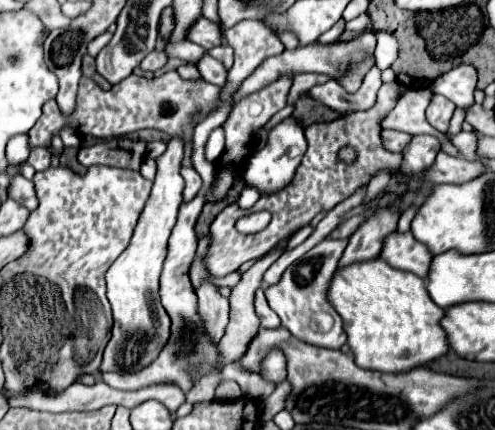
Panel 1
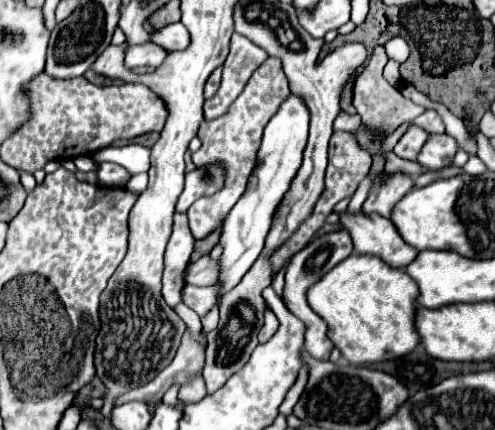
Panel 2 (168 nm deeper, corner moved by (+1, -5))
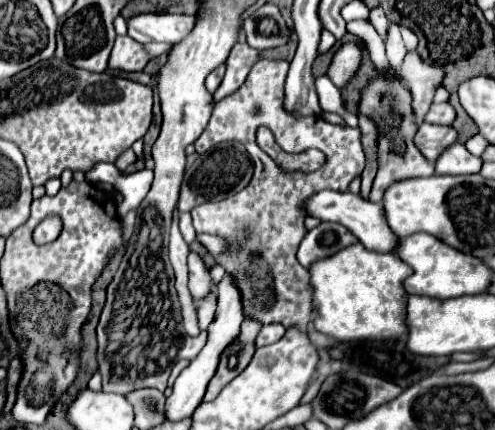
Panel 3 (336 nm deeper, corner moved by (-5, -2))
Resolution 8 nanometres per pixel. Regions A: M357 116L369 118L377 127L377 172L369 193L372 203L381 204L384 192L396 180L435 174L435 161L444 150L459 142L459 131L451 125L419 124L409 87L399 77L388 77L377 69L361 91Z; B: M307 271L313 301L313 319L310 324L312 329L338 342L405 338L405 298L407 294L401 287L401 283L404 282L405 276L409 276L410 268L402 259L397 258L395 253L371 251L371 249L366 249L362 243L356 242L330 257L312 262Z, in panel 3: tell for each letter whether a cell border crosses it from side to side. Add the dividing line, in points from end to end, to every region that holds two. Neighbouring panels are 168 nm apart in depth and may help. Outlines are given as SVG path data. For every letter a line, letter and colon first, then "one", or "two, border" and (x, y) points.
A: two, border (419, 124), (414, 135), (414, 143), (429, 160), (434, 162)
B: one

